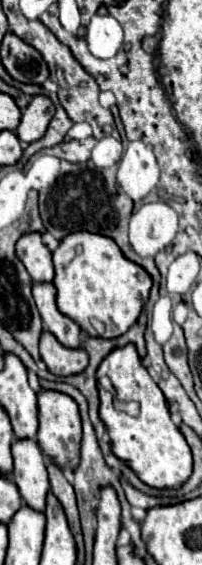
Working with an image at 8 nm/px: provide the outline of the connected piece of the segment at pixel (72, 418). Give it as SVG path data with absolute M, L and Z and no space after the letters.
M39 389L37 401L39 401L39 431L37 431L39 447L61 469L65 465L75 467L79 461L79 441L81 441L81 417L77 401L61 391L51 389Z

